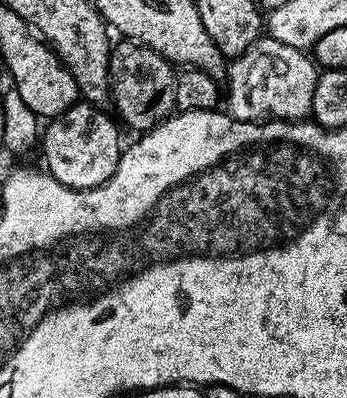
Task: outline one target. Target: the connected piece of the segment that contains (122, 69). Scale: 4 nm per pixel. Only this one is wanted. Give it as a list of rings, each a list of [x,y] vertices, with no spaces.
[[[122,40],[111,49],[110,52],[110,93],[112,95],[112,106],[118,109],[117,117],[123,123],[127,122],[132,129],[137,132],[145,132],[154,129],[160,122],[165,122],[167,118],[175,113],[174,105],[174,80],[176,70],[171,63],[160,57],[152,48],[141,46],[138,42]]]

